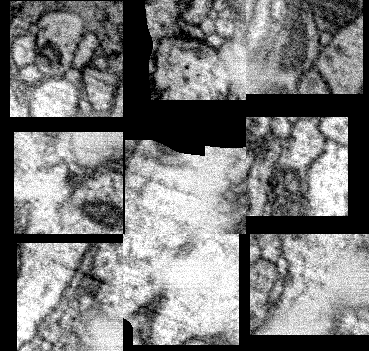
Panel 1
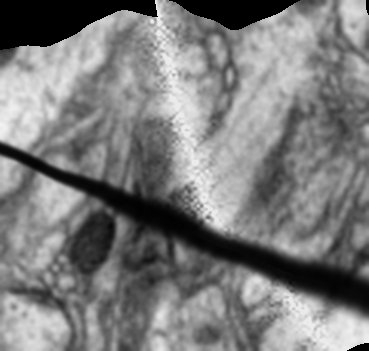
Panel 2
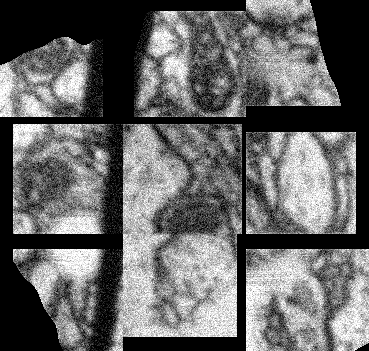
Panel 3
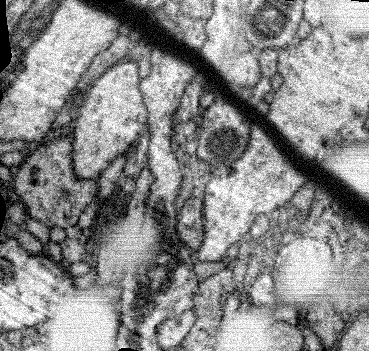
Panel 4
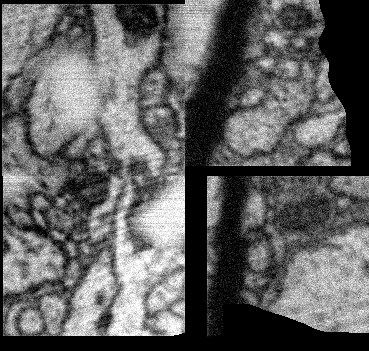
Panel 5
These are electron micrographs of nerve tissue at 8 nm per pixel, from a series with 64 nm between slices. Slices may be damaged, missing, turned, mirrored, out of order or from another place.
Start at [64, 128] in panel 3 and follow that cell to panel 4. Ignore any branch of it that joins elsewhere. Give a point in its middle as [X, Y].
[316, 309]

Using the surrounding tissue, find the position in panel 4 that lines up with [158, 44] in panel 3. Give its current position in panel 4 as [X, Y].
[176, 325]

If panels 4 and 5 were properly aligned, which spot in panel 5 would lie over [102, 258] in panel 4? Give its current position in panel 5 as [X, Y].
[94, 224]

